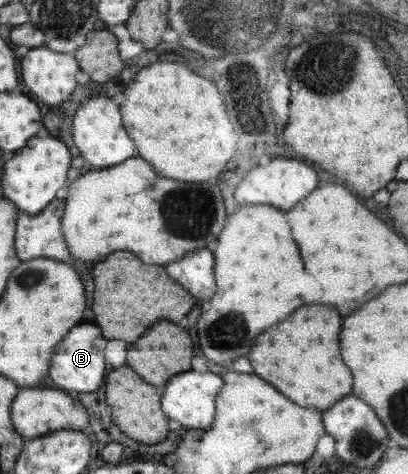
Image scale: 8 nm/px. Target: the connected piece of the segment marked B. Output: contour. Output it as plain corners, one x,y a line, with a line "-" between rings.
90,324
74,326
54,348
54,356
50,362
48,378
52,384
60,386
60,390
74,390
74,392
94,392
104,378
104,358
102,358
104,340
100,336
100,330

